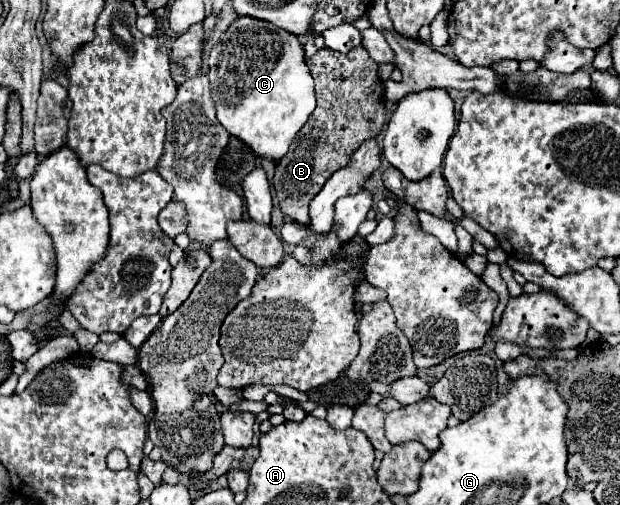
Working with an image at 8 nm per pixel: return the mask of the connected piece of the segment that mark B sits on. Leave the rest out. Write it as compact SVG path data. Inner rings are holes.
M360 45L350 53L338 53L324 47L306 63L316 81L318 105L304 129L296 135L296 141L292 141L292 149L276 163L272 179L280 209L302 227L310 225L310 201L326 179L348 163L350 153L356 151L356 145L360 145L372 129L382 129L386 123L384 85L378 77L378 63L370 59L368 51Z

